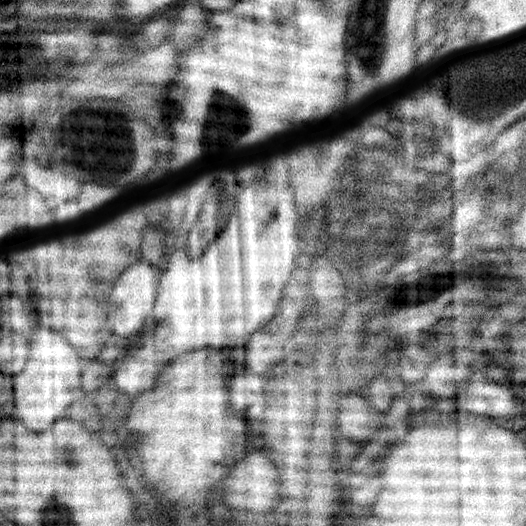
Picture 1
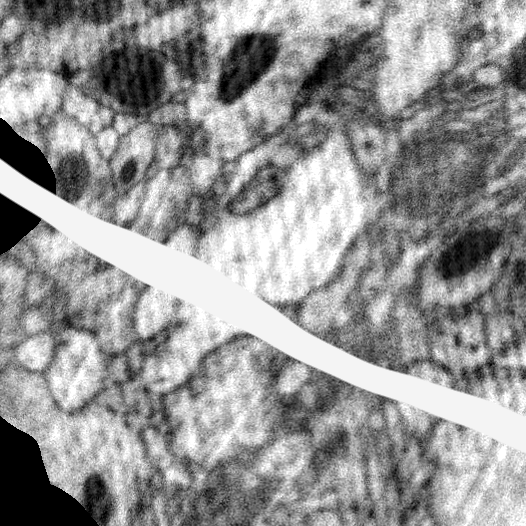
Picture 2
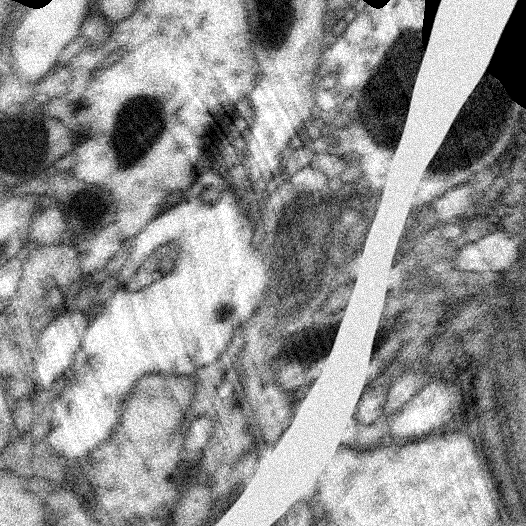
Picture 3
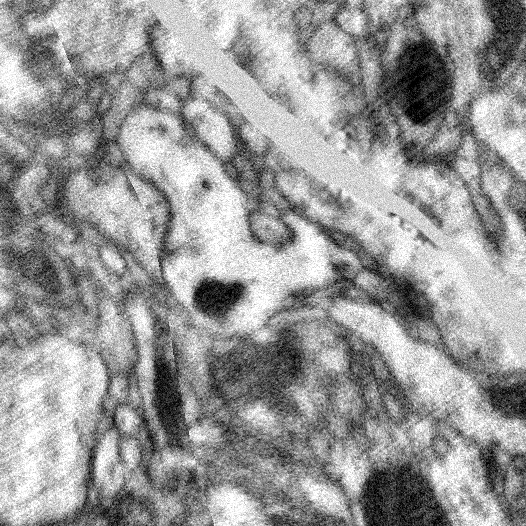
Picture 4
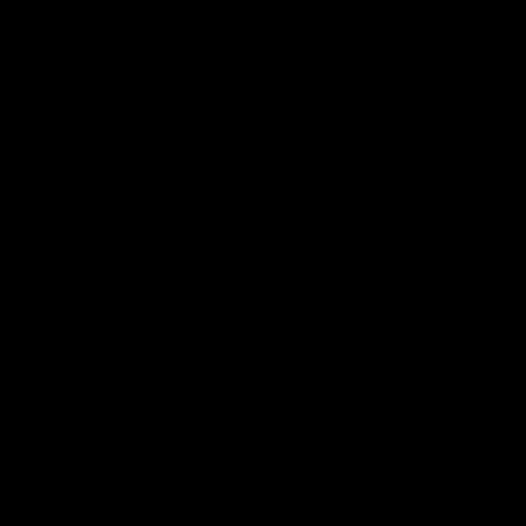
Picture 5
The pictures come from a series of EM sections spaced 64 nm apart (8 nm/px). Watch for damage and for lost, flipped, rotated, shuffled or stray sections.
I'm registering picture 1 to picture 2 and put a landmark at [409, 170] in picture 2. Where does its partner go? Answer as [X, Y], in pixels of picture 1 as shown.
[343, 208]

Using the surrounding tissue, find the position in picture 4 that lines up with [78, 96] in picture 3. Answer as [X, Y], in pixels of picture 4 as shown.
[450, 166]

